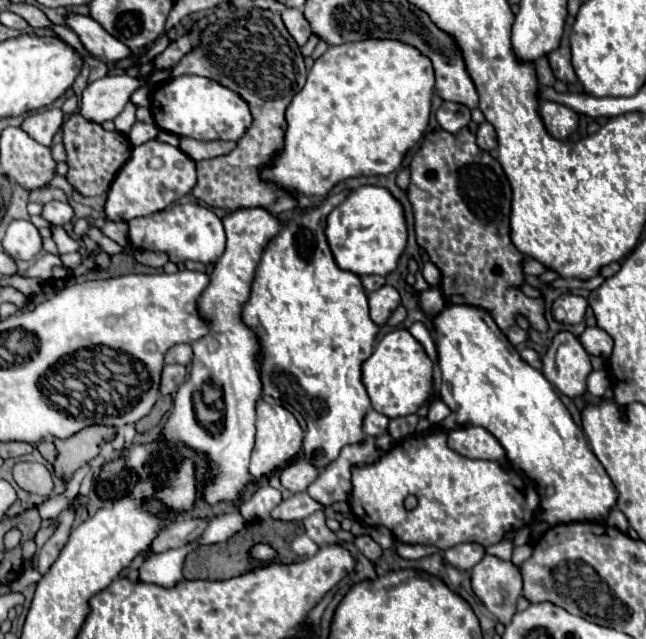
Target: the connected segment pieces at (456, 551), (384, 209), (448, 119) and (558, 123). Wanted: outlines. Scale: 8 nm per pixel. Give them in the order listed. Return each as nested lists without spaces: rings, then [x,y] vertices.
[[[461,543],[445,551],[445,563],[453,565],[455,569],[469,571],[473,569],[485,555],[485,547],[481,543]]]
[[[363,185],[351,191],[347,199],[327,215],[325,233],[337,265],[357,275],[387,275],[395,271],[407,245],[403,205],[385,187],[375,185]]]
[[[443,101],[443,105],[437,109],[437,121],[445,131],[457,133],[459,129],[467,127],[467,123],[471,121],[471,113],[465,105],[459,105],[453,101]]]
[[[541,101],[539,113],[543,117],[545,129],[555,139],[569,137],[579,125],[579,115],[571,107],[555,103],[555,101]]]

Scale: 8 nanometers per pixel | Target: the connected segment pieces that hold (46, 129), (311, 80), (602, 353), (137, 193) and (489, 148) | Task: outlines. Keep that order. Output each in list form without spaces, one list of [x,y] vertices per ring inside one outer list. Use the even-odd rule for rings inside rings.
[[[43,109],[43,111],[31,113],[29,117],[25,117],[25,121],[21,123],[21,129],[29,137],[33,137],[37,143],[51,147],[51,141],[61,125],[63,125],[61,109]]]
[[[365,39],[331,45],[311,67],[305,87],[293,97],[285,113],[289,123],[285,131],[285,149],[261,177],[275,181],[289,191],[297,191],[299,205],[307,209],[321,205],[329,189],[343,179],[391,173],[401,165],[403,155],[423,137],[429,125],[433,91],[433,65],[413,45],[397,39]]]
[[[587,327],[583,331],[583,335],[579,337],[581,345],[585,347],[585,351],[589,355],[595,355],[595,357],[603,357],[603,359],[609,359],[611,357],[611,351],[613,351],[613,339],[599,327]]]
[[[151,139],[151,141],[135,147],[131,159],[117,173],[117,177],[109,189],[109,195],[107,195],[105,219],[107,221],[119,221],[119,219],[131,221],[135,217],[147,217],[157,211],[163,211],[169,205],[173,205],[175,201],[179,201],[181,197],[185,197],[195,187],[195,181],[197,181],[195,161],[189,155],[185,155],[179,147]],[[153,155],[163,159],[161,169],[149,167],[149,159]]]
[[[481,123],[479,125],[479,131],[477,131],[477,141],[479,141],[479,147],[491,155],[495,155],[497,151],[497,137],[495,137],[495,129],[491,123]]]

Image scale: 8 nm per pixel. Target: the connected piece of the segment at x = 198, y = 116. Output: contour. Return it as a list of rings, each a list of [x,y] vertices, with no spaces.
[[[183,75],[169,83],[161,83],[151,97],[151,113],[159,129],[195,141],[239,141],[253,125],[249,105],[239,93],[199,75]]]

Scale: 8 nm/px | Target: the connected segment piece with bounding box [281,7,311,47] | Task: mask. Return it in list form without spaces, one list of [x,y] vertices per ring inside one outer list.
[[[289,7],[289,9],[285,9],[285,11],[281,13],[281,17],[283,17],[289,33],[295,37],[297,45],[299,45],[299,47],[305,45],[307,39],[309,39],[309,35],[311,35],[311,27],[309,27],[309,21],[305,19],[303,11]]]

